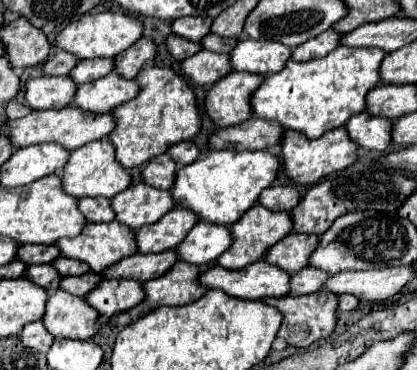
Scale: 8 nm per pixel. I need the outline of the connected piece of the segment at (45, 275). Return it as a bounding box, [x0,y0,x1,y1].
[27,265,61,289]

